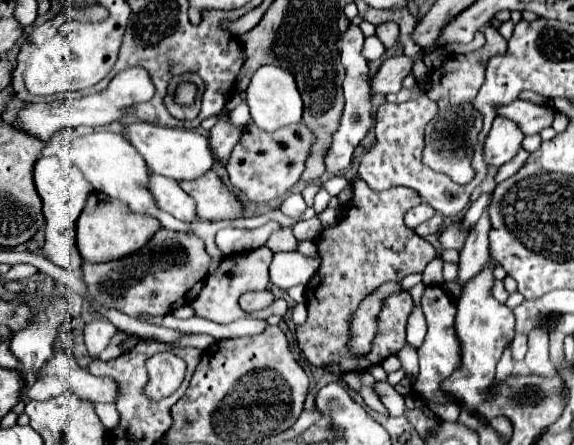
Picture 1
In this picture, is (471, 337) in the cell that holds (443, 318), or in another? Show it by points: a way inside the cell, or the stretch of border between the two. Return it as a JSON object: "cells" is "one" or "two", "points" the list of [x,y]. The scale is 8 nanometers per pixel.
{"cells":"two","points":[[456,301],[455,330],[458,339],[461,341],[462,366],[443,382],[442,388],[448,395],[459,400],[462,407]]}

